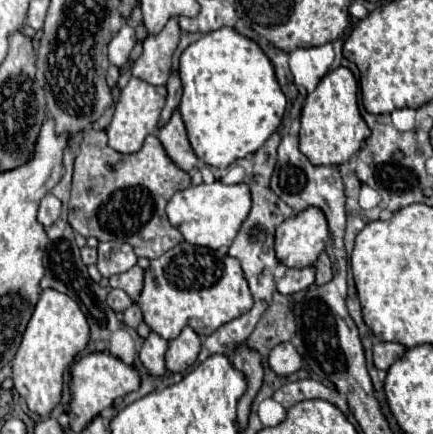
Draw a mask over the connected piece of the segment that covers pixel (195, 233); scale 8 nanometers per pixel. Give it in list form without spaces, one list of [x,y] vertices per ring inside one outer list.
[[[222,181],[200,183],[196,187],[188,187],[184,191],[174,193],[168,201],[166,213],[170,223],[184,235],[184,239],[192,245],[202,245],[210,249],[218,249],[222,245],[232,245],[240,225],[248,217],[252,207],[250,187],[246,183],[226,185]]]

